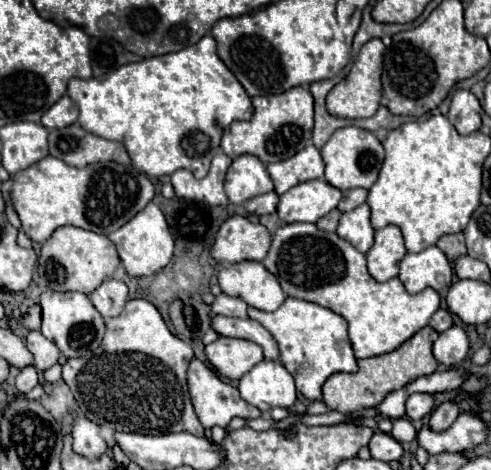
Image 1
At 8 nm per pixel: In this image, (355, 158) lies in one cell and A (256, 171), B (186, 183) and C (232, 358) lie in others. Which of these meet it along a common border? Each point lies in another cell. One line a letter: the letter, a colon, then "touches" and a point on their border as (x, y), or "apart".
A: apart
B: apart
C: apart

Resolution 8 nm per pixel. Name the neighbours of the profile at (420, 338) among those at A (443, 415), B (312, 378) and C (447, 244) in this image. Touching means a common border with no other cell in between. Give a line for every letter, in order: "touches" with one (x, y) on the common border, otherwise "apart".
A: apart
B: touches (336, 373)
C: apart

